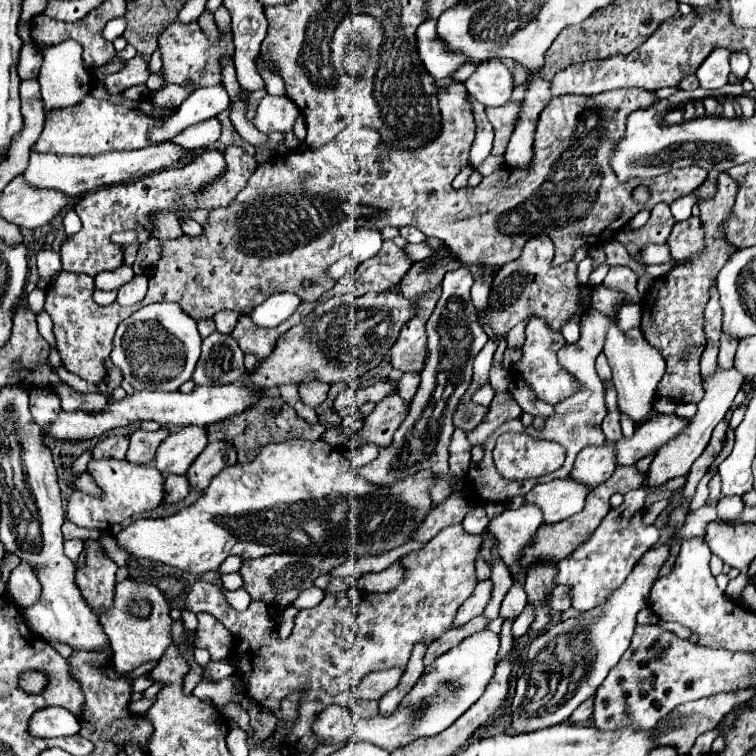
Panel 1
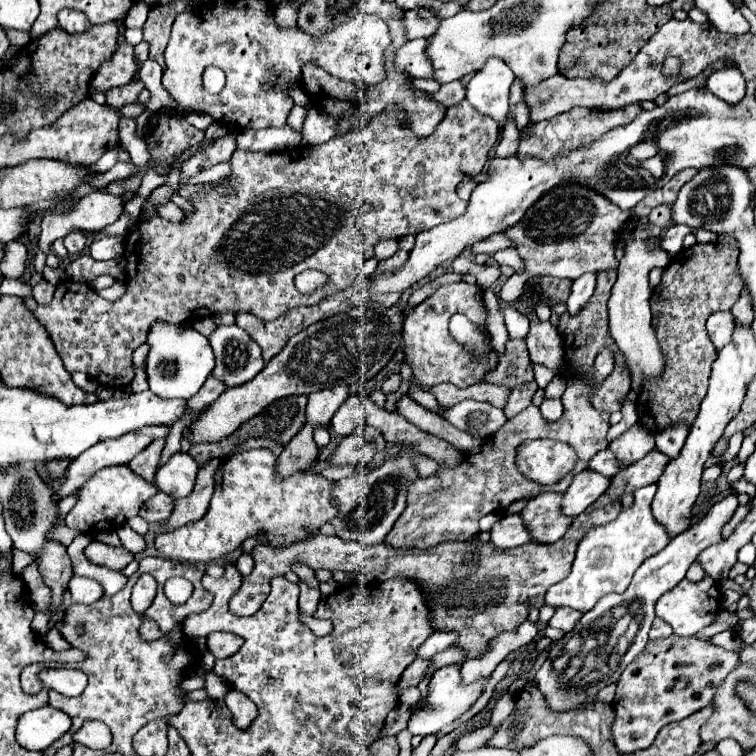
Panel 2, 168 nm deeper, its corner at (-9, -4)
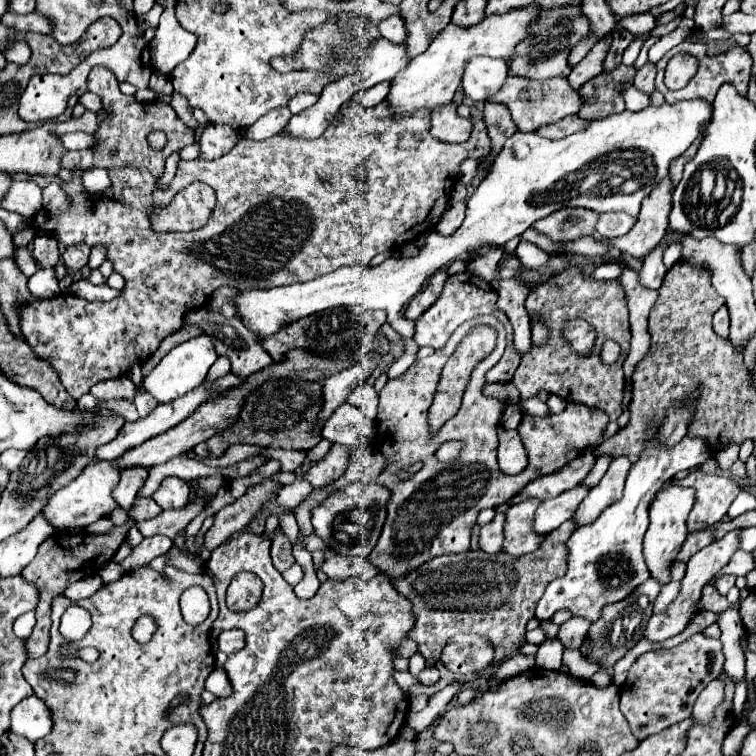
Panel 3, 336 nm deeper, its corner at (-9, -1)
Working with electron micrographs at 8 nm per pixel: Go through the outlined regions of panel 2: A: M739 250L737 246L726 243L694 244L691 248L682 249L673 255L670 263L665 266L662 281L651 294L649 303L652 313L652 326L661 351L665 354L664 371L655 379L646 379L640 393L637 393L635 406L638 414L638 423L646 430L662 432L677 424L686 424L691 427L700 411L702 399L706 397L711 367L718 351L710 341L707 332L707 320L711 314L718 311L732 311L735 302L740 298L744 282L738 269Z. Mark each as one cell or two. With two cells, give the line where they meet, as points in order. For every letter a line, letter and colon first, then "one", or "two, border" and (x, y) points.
A: one

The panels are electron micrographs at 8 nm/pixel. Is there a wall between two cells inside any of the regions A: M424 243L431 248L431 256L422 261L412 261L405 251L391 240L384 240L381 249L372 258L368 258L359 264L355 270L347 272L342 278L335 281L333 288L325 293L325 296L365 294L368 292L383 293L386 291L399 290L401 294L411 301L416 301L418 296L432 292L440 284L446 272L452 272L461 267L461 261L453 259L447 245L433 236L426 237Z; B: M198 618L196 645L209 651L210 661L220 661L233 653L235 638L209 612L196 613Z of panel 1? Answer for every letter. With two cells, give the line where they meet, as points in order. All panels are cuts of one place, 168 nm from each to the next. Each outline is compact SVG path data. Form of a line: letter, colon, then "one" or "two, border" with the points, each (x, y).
A: two, border (412, 261), (398, 281), (397, 288)
B: one

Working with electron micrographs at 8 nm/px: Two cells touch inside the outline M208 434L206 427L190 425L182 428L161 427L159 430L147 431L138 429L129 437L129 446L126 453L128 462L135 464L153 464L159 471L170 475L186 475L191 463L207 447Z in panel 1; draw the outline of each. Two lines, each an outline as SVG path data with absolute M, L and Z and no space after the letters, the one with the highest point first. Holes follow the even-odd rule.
M190 425L173 428L157 448L153 465L164 474L186 475L191 463L207 447L206 427Z
M161 427L159 430L147 431L138 429L129 437L126 453L128 462L135 464L153 464L157 448L169 436L171 428Z

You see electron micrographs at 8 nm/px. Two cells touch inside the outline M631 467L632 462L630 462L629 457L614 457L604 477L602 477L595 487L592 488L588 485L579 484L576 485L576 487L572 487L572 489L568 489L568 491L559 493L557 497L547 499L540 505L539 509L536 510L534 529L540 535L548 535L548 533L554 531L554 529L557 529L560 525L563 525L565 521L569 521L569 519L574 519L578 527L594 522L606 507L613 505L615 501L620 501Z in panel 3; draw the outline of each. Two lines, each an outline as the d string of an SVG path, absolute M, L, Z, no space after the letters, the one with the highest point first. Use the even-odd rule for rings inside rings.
M618 456L612 459L604 477L590 490L573 515L578 527L594 522L606 507L613 505L615 501L620 501L631 467L629 457Z
M579 484L568 491L559 493L557 497L544 501L536 510L534 529L540 535L548 535L565 521L573 519L576 509L591 489L593 488L588 485Z

